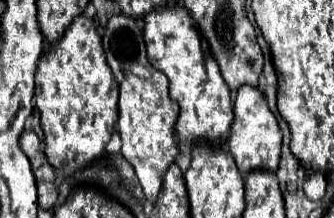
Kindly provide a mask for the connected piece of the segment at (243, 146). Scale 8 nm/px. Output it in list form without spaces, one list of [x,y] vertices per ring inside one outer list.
[[[241,86],[235,94],[233,114],[235,114],[235,120],[231,126],[231,138],[227,140],[227,146],[231,156],[235,158],[239,172],[241,174],[249,174],[253,170],[275,172],[279,164],[279,154],[281,154],[281,130],[275,116],[267,108],[267,102],[259,92],[259,88]]]

